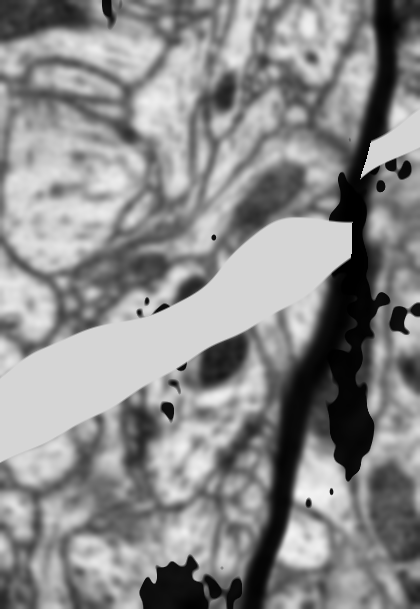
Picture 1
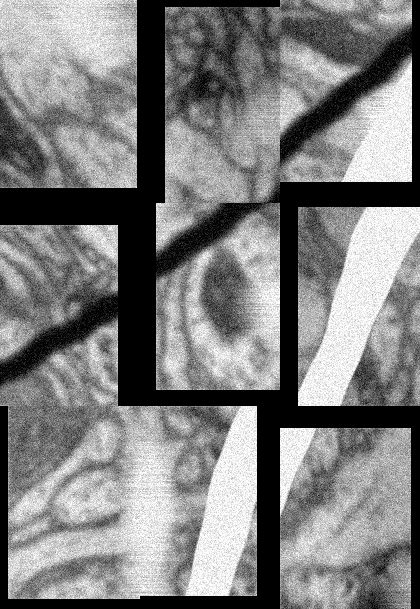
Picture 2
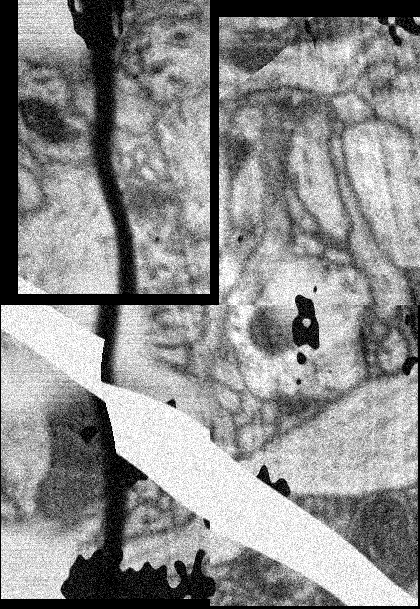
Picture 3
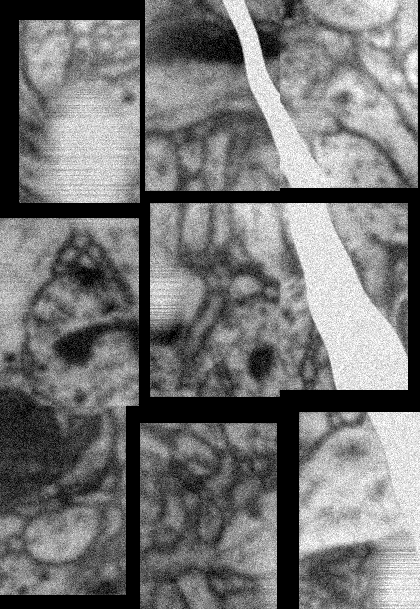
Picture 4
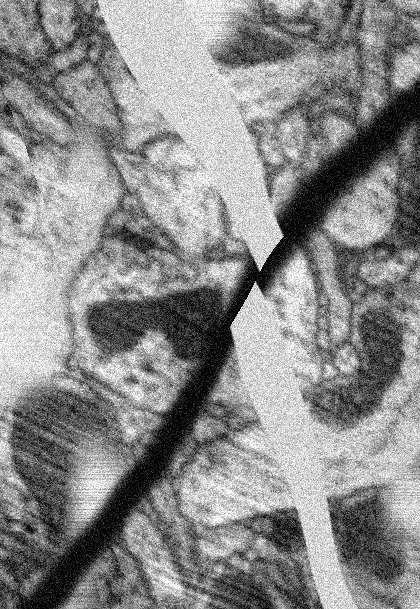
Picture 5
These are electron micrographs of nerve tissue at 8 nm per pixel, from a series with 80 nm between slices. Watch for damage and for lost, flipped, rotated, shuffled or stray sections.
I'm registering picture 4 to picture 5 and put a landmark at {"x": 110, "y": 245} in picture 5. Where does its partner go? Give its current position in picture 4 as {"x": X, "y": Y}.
{"x": 64, "y": 279}

